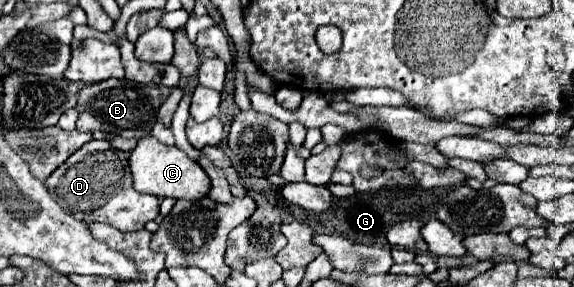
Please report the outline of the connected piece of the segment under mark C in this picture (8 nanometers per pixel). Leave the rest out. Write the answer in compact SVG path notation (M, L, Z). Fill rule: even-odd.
M144 137L138 141L128 163L130 163L132 179L134 179L134 189L138 193L152 193L156 197L196 201L206 197L212 187L208 175L196 161L192 161L178 147L168 147L164 143L158 143L158 139L152 139L152 137Z

